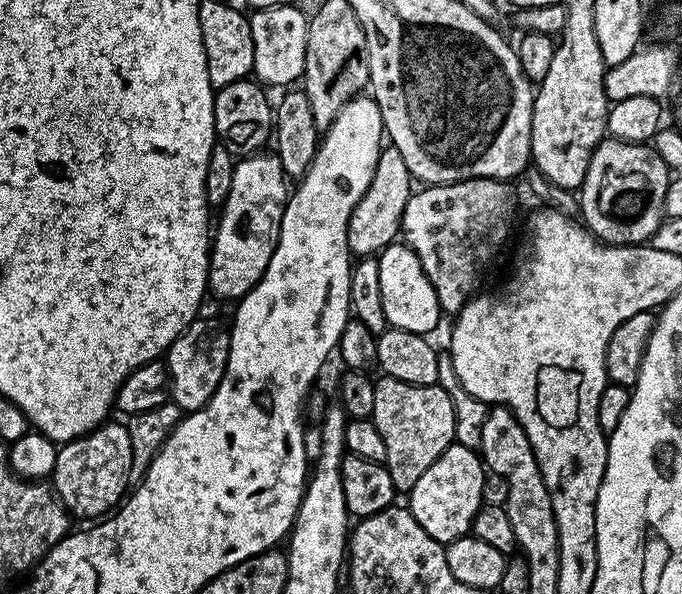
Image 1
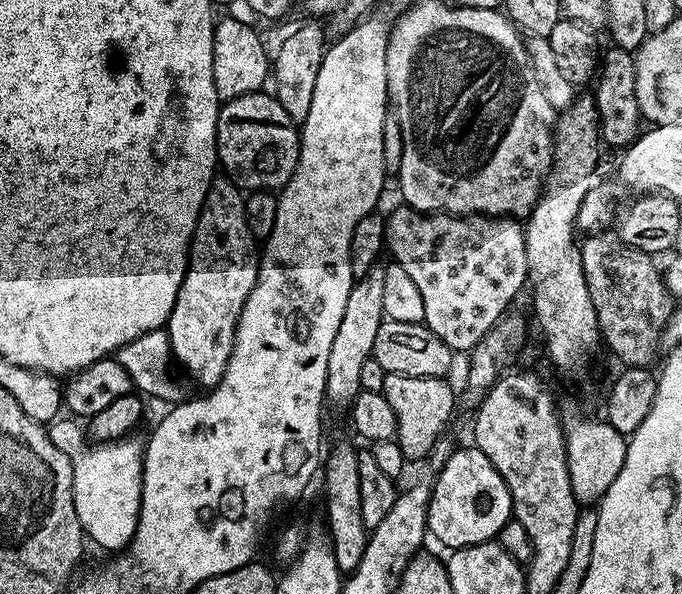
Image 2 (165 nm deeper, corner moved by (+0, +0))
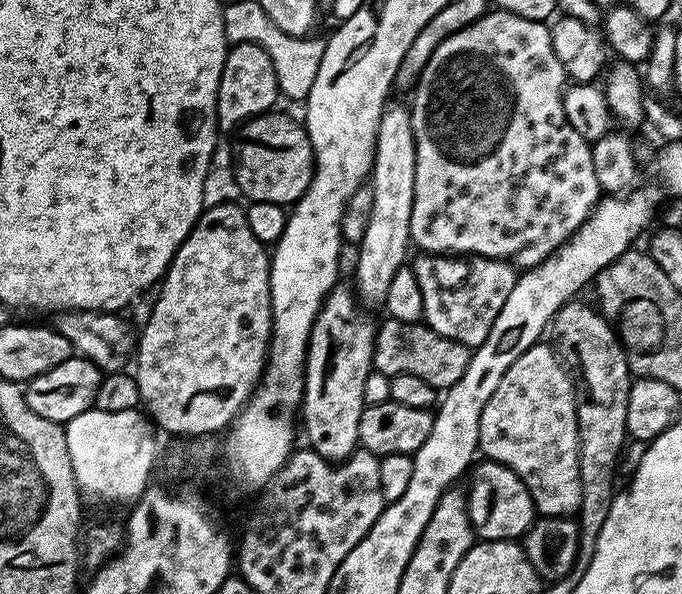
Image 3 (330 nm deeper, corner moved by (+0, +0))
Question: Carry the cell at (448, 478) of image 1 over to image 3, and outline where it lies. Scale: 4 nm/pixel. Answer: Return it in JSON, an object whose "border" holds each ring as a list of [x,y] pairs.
{"border":[[[484,458],[471,469],[467,480],[468,520],[473,533],[480,540],[519,541],[533,520],[537,519],[538,513],[518,474],[494,460]]]}

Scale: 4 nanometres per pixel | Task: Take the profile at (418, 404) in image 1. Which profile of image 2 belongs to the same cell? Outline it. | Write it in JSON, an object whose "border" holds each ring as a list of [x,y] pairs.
{"border":[[[387,374],[384,377],[384,397],[390,402],[390,410],[394,410],[396,419],[396,443],[399,444],[405,461],[420,460],[427,452],[431,453],[436,444],[445,435],[444,427],[452,416],[452,407],[456,404],[456,396],[452,393],[449,381],[444,378],[410,378],[402,374]]]}

